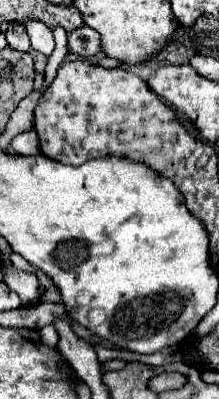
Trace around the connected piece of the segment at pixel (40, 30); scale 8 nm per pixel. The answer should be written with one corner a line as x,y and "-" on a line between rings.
29,21
25,27
27,27
27,33
31,37
31,45
33,47
39,47
39,51
49,57
51,51
53,51
53,45
55,45
51,29
47,25
43,25
41,21

